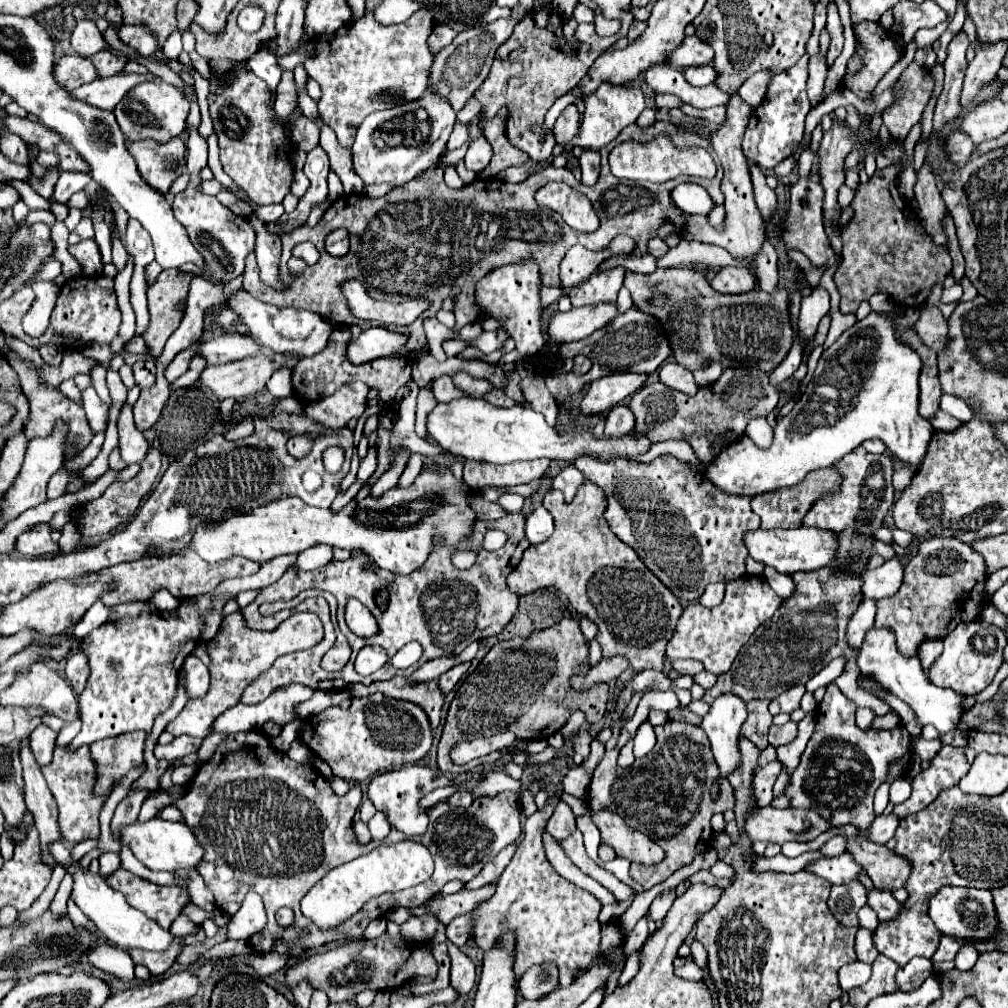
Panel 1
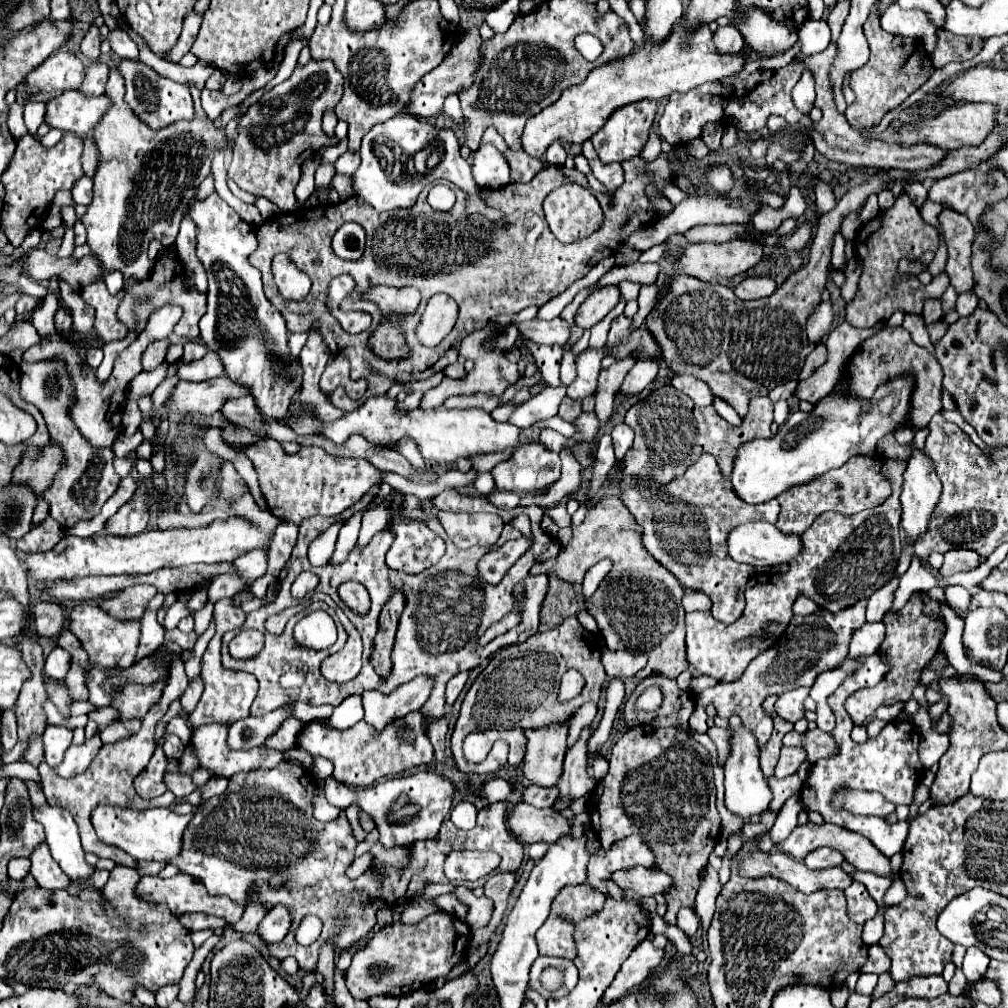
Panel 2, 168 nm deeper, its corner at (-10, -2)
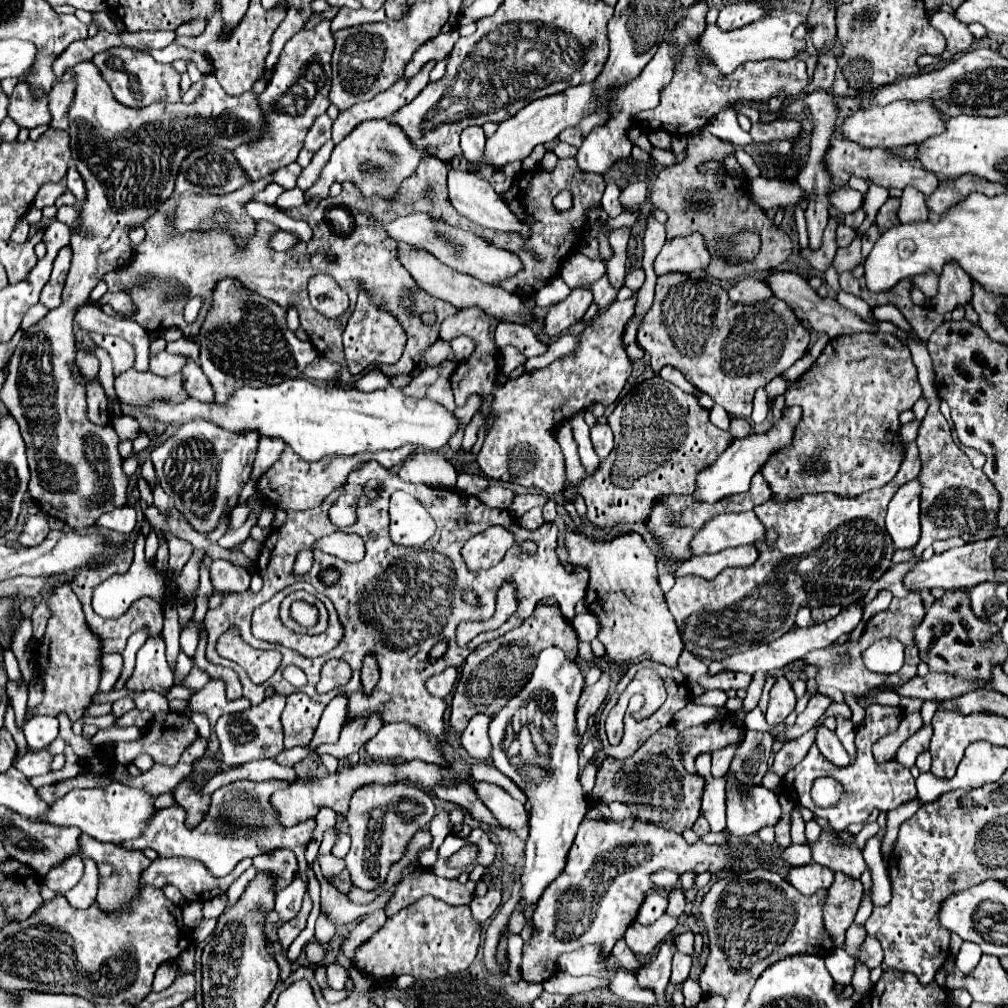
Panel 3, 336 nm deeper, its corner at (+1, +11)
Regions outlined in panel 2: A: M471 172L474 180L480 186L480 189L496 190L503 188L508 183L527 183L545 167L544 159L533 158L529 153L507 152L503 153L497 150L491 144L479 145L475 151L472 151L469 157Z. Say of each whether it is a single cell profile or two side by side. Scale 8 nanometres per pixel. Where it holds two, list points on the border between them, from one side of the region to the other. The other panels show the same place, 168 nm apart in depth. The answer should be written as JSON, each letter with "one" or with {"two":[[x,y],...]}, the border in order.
{"A":{"two":[[504,153],[503,155],[508,164],[510,182]]}}

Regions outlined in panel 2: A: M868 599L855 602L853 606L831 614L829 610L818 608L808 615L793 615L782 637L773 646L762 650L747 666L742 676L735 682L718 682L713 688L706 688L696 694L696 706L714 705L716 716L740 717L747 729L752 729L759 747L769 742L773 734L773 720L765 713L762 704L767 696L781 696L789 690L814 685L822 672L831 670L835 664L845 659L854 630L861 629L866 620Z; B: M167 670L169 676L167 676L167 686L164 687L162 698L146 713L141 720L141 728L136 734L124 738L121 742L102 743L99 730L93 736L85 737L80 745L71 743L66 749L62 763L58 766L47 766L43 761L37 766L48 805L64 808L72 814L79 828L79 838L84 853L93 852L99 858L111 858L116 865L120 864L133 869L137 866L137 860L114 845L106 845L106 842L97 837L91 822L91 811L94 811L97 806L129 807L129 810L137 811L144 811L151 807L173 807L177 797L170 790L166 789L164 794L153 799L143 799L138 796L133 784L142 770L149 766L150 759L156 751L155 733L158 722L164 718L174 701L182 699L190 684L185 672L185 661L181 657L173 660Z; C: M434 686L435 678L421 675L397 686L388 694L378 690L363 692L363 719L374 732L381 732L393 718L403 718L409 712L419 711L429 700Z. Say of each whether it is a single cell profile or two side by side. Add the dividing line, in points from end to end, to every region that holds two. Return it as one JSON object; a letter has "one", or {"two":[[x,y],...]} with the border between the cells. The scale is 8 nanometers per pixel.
{"A":"one","B":{"two":[[103,743],[86,769],[80,773],[71,777],[62,777],[54,770],[55,767]]},"C":"one"}

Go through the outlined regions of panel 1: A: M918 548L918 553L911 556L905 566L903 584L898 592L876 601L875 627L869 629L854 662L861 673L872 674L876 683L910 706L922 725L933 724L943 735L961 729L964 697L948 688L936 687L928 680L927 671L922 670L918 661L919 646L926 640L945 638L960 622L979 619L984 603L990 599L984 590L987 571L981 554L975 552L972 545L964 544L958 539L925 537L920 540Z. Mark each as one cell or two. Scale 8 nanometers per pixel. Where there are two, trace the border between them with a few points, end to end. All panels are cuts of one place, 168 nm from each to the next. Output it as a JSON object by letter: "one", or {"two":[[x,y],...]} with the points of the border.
{"A":{"two":[[874,627],[888,628],[894,635],[894,642],[898,652],[908,657],[916,657]]}}

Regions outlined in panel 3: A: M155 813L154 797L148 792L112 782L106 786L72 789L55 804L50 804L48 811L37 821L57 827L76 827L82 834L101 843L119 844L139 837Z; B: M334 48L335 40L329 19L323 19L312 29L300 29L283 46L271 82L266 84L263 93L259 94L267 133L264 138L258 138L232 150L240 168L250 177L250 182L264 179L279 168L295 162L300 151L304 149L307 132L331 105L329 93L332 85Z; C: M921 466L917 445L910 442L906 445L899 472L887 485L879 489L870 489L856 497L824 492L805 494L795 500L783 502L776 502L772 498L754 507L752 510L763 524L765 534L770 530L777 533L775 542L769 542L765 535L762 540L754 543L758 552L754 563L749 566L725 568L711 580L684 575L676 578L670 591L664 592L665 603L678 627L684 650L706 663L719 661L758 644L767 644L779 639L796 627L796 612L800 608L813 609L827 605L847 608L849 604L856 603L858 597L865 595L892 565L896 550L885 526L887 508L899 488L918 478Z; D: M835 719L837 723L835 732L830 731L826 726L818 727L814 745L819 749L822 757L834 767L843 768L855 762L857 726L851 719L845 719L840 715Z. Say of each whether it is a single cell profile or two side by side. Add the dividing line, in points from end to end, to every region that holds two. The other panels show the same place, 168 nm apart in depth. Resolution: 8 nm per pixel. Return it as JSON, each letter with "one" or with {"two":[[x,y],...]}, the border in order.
{"A":"one","B":"one","C":"one","D":{"two":[[835,732],[849,757],[850,763]]}}

